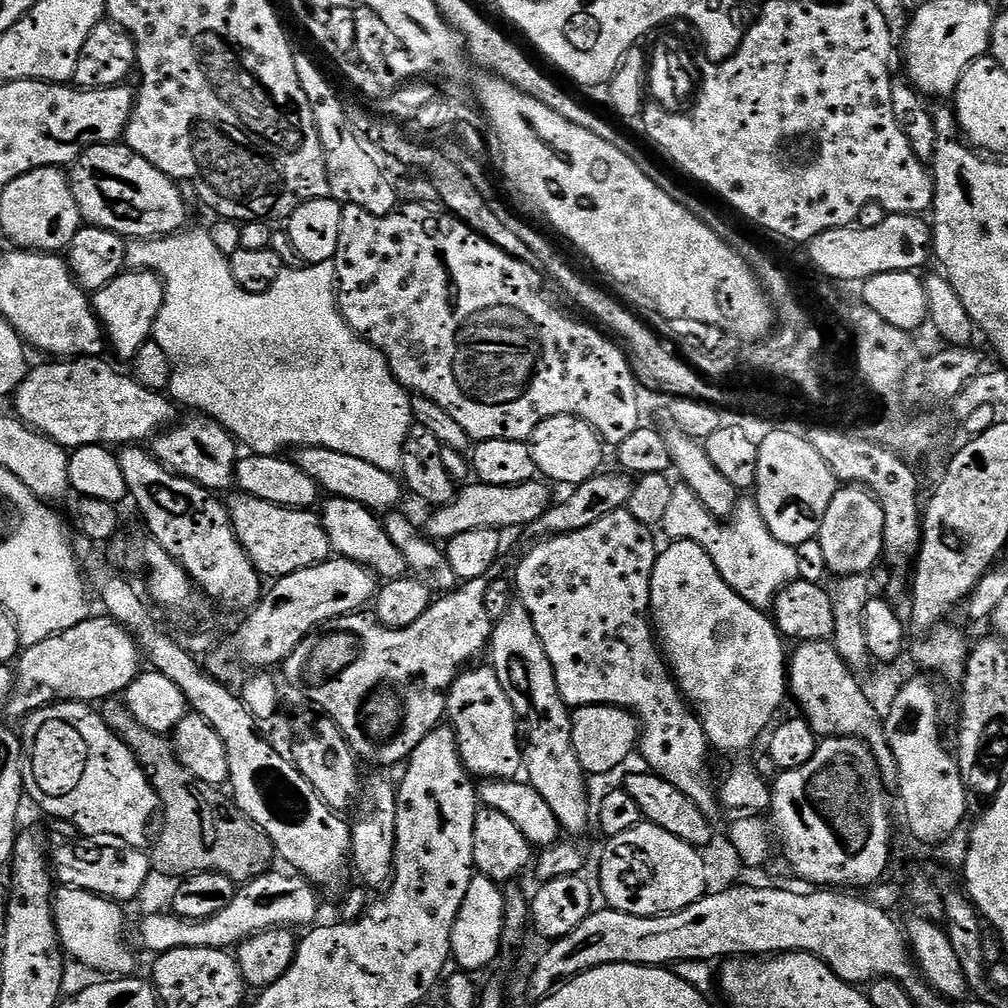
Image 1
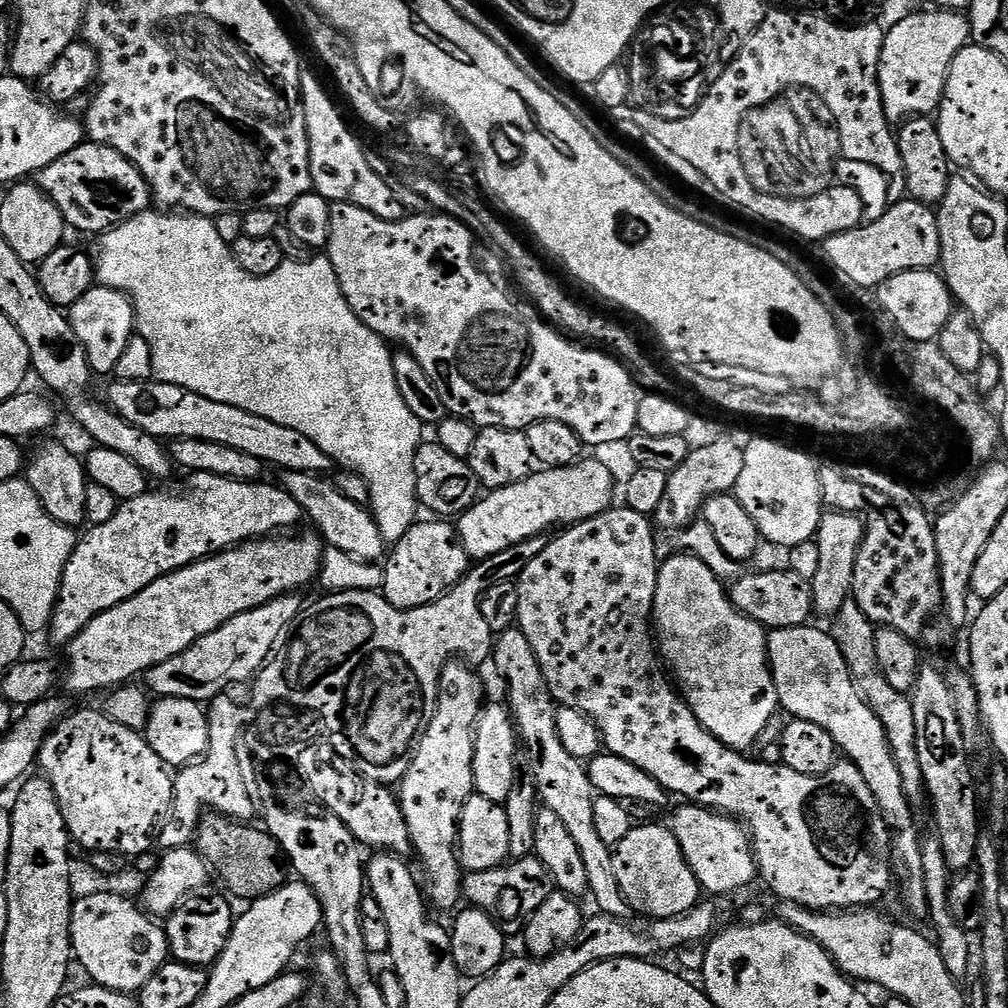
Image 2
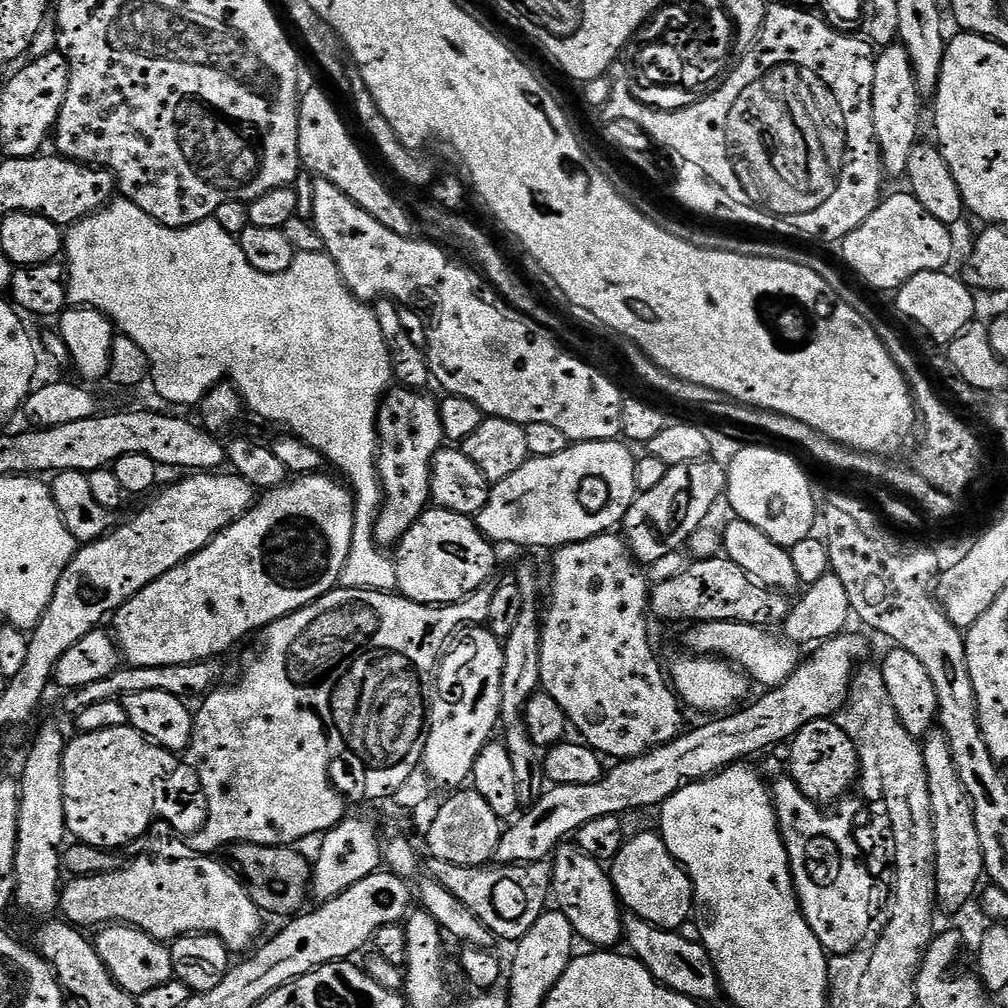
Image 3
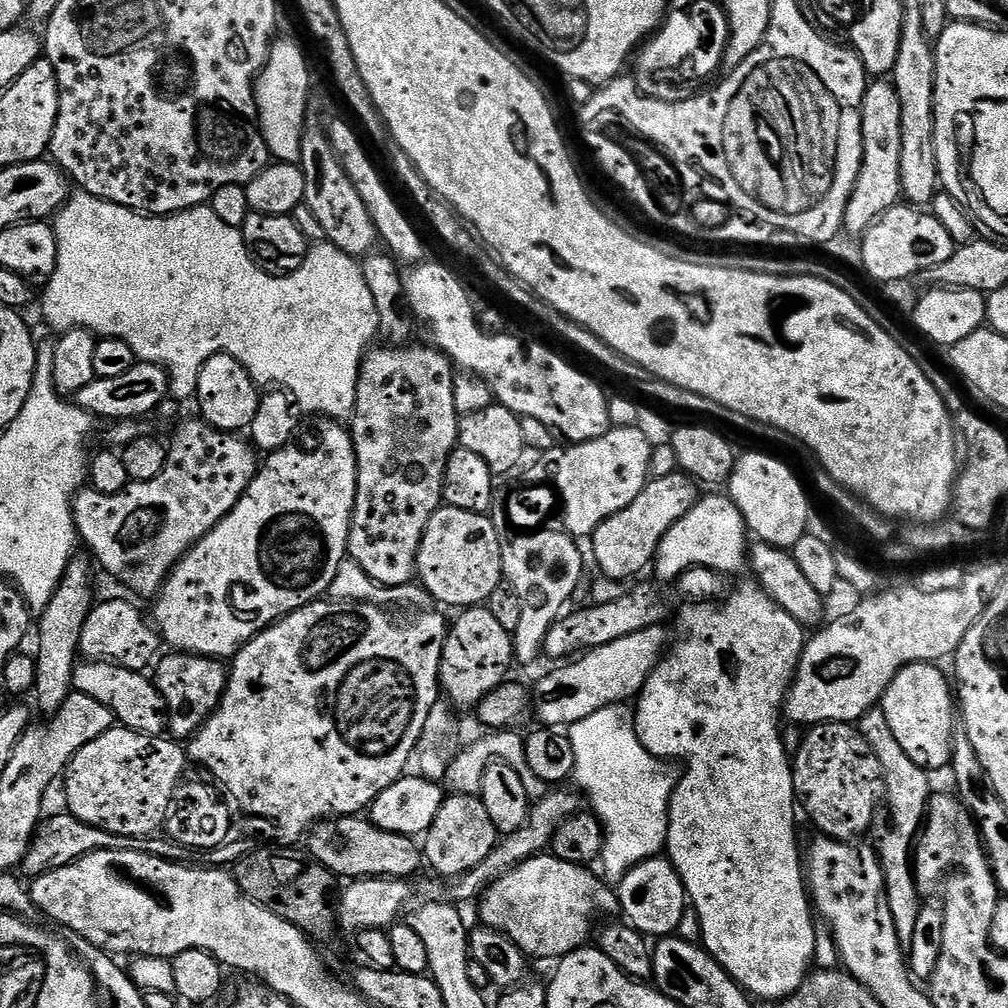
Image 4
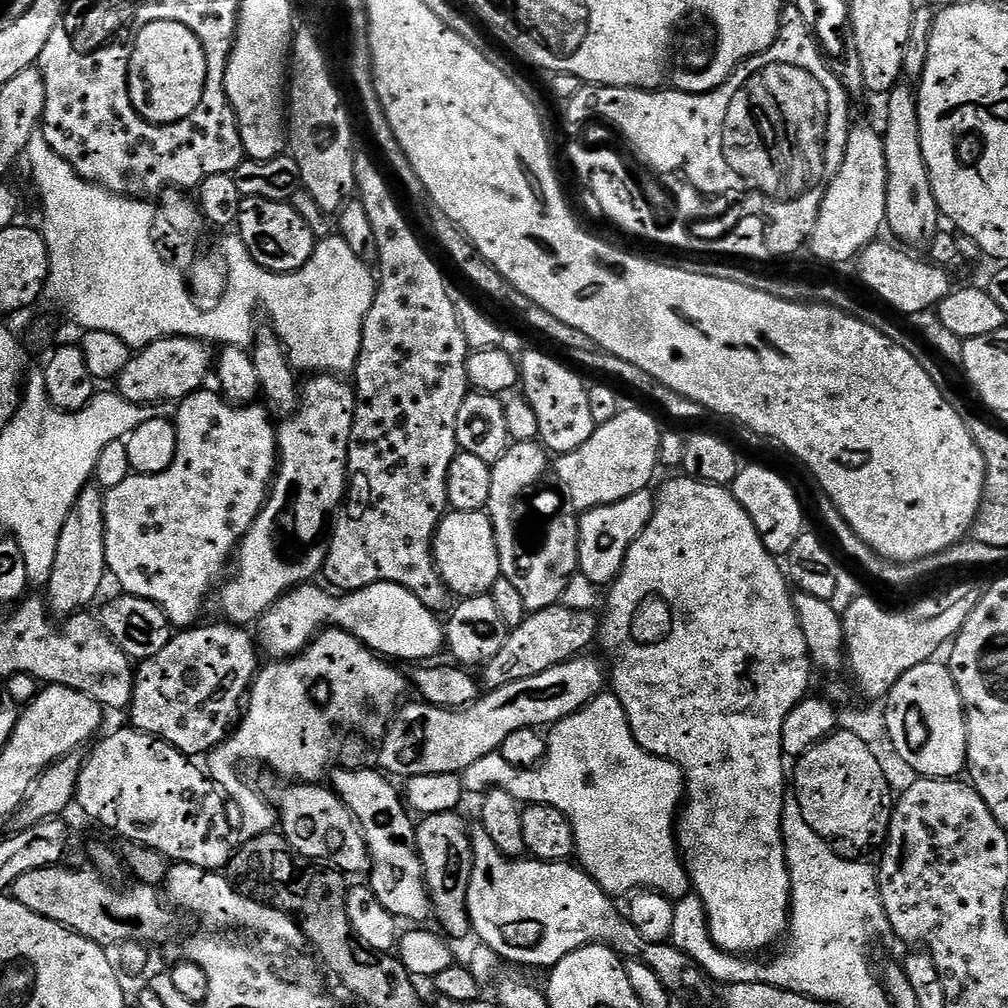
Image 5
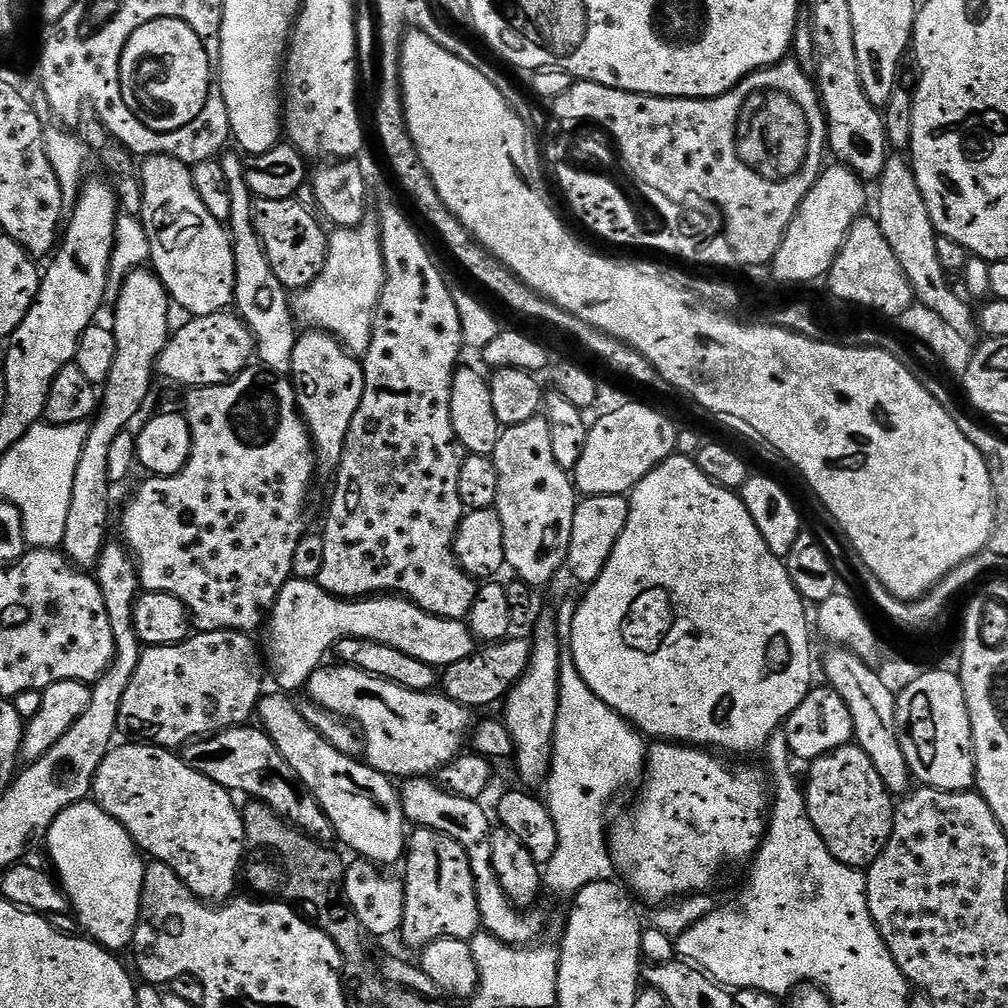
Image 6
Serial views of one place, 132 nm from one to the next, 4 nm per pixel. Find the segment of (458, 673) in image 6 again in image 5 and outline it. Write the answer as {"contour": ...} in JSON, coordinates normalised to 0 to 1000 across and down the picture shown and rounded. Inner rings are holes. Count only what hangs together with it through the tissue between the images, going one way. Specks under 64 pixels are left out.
{"contour":[[[557,597],[542,605],[529,607],[521,613],[518,621],[505,626],[502,641],[498,641],[498,645],[494,645],[494,649],[479,660],[478,679],[481,684],[506,681],[506,677],[518,677],[518,673],[530,673],[530,669],[538,669],[538,665],[572,654],[584,646],[586,639],[592,638],[596,612],[579,603],[563,603],[562,600]]]}

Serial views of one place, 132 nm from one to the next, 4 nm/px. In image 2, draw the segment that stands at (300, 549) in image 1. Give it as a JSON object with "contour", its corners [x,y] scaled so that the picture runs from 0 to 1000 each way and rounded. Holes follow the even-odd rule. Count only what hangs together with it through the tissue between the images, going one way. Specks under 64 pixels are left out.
{"contour":[[[203,468],[189,469],[186,475],[183,484],[167,484],[164,488],[148,486],[137,494],[122,497],[109,518],[88,523],[88,528],[76,535],[75,545],[69,550],[69,558],[65,558],[52,615],[46,624],[46,631],[54,638],[66,641],[89,616],[97,613],[97,609],[133,593],[133,589],[145,585],[149,577],[157,577],[157,573],[167,571],[178,563],[188,562],[216,548],[236,544],[248,536],[269,533],[277,529],[274,528],[277,524],[290,524],[300,515],[296,498],[277,479],[236,478]]]}

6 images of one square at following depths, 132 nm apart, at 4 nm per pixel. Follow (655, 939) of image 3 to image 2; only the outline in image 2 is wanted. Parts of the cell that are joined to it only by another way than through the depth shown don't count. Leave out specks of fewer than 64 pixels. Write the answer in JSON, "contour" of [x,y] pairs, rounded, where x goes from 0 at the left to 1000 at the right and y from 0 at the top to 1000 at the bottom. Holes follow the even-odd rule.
{"contour":[[[515,622],[504,624],[495,628],[490,639],[490,656],[492,663],[496,666],[496,671],[500,674],[500,679],[504,682],[503,701],[508,707],[509,715],[512,719],[515,731],[518,733],[518,742],[524,745],[523,765],[528,767],[535,793],[539,801],[550,804],[554,812],[558,812],[558,816],[562,818],[562,823],[565,823],[569,836],[573,838],[573,844],[577,847],[577,855],[581,858],[581,871],[583,872],[583,885],[587,893],[592,897],[594,904],[601,909],[608,909],[614,913],[623,913],[628,908],[627,900],[621,895],[617,887],[617,879],[613,879],[613,867],[609,867],[608,842],[597,835],[597,830],[593,828],[593,823],[589,820],[589,796],[591,790],[583,763],[569,748],[562,748],[562,740],[558,740],[558,732],[554,732],[554,716],[552,715],[553,696],[546,688],[542,681],[542,673],[538,669],[538,661],[534,661],[534,653],[522,633],[522,629],[516,627]]]}

